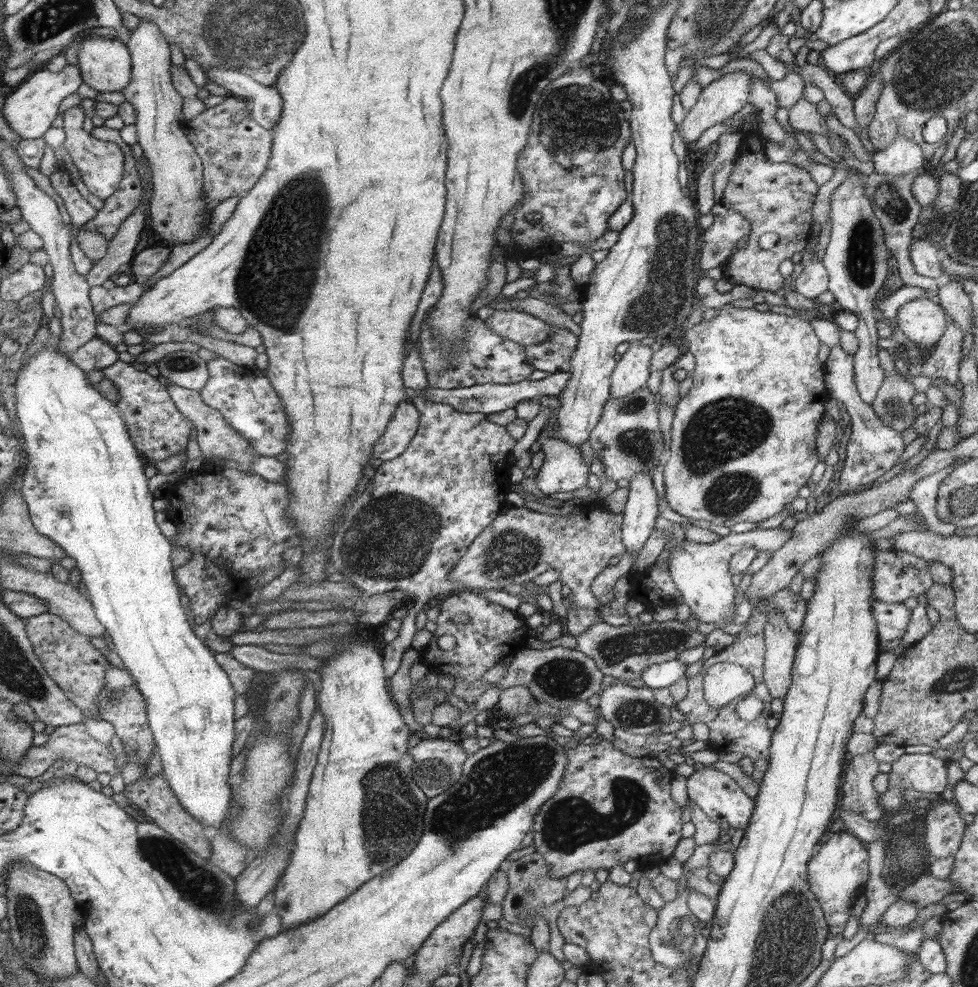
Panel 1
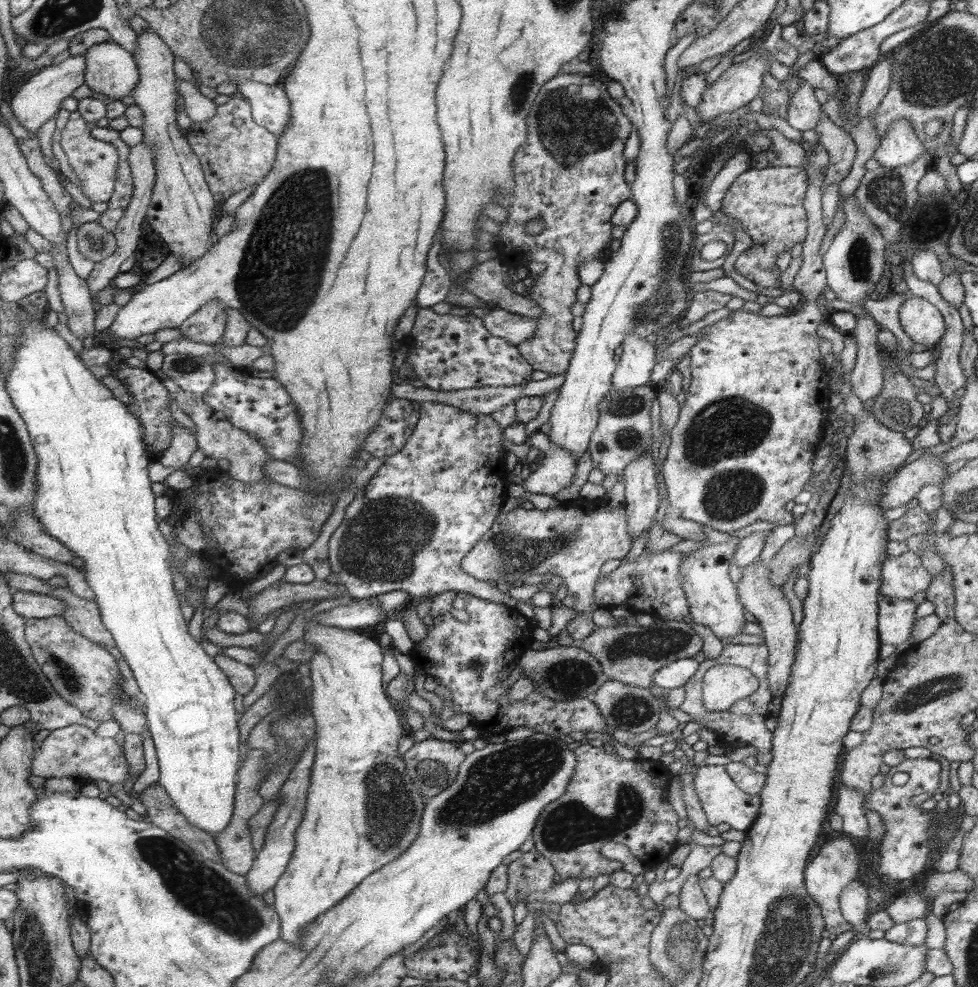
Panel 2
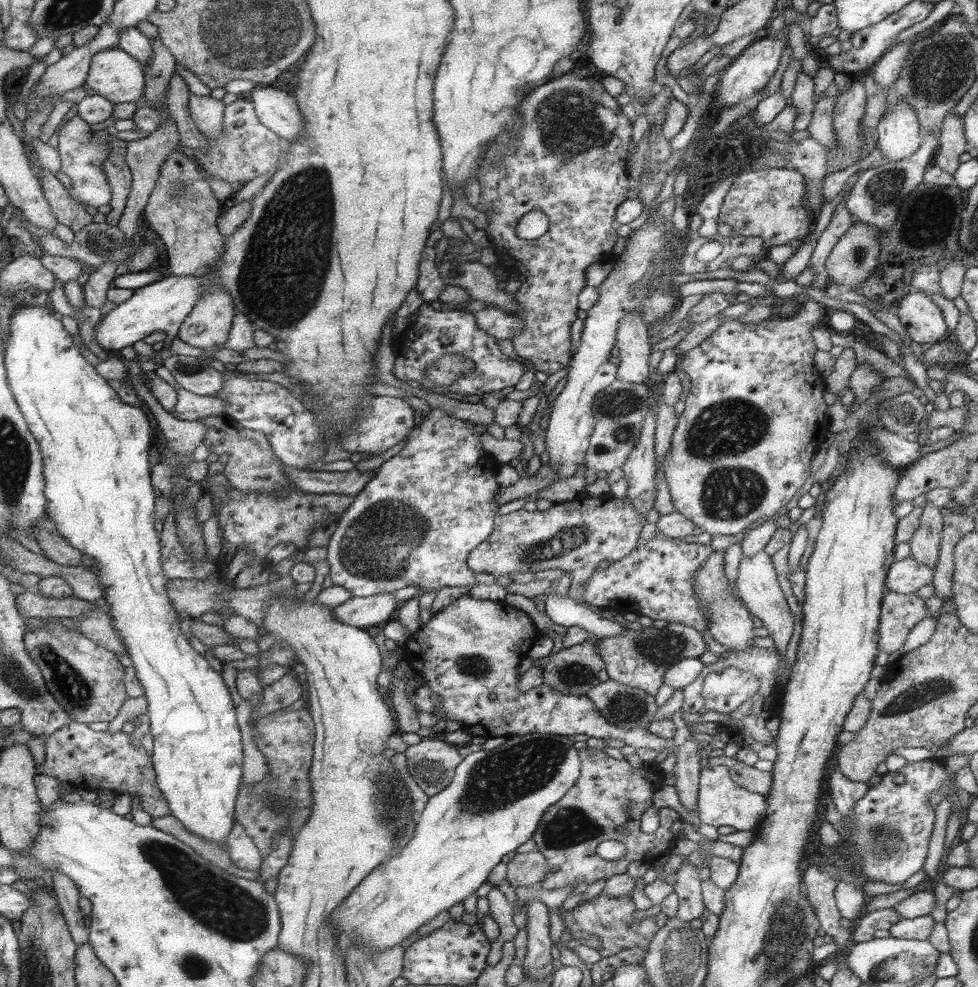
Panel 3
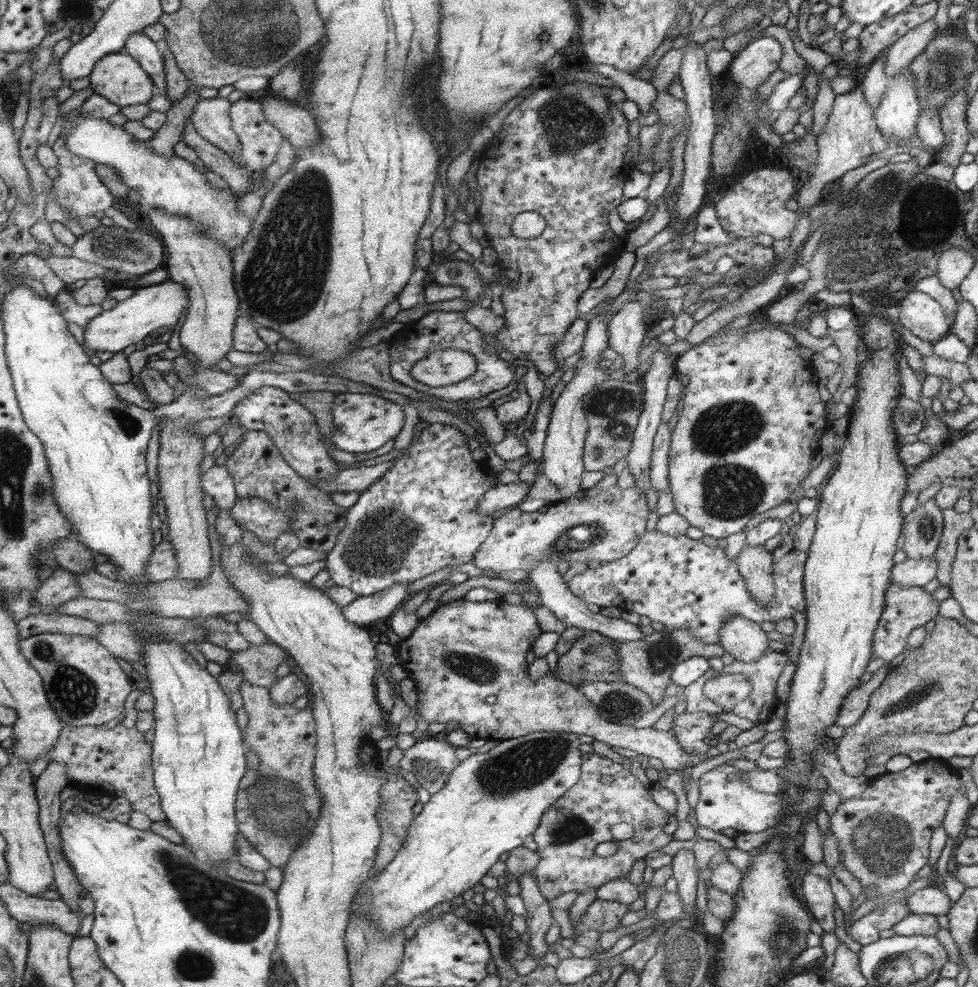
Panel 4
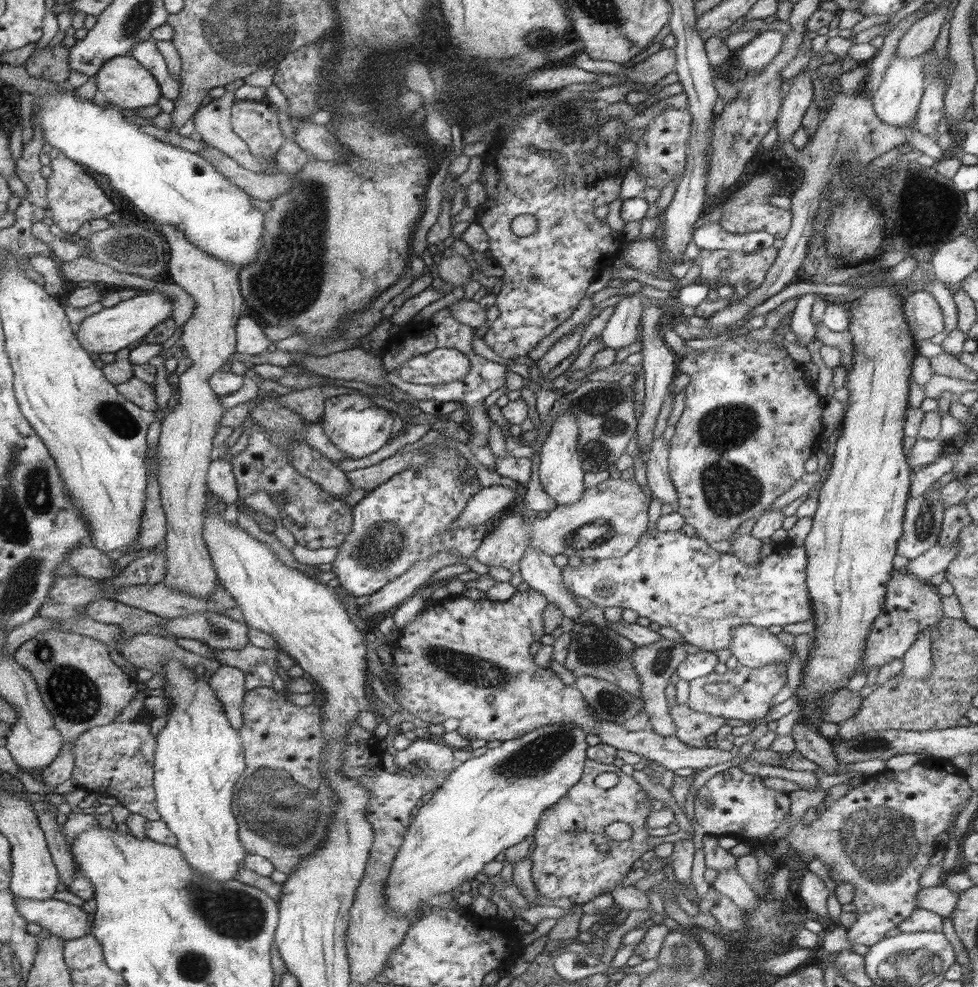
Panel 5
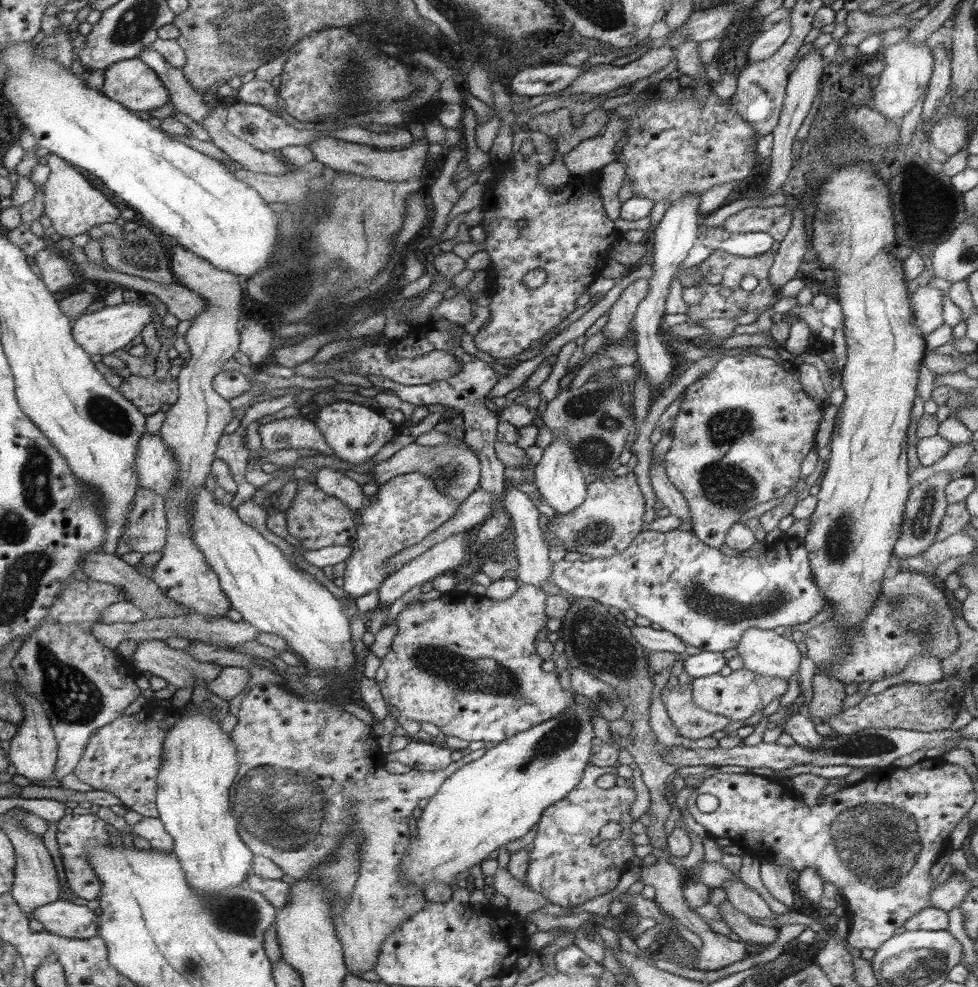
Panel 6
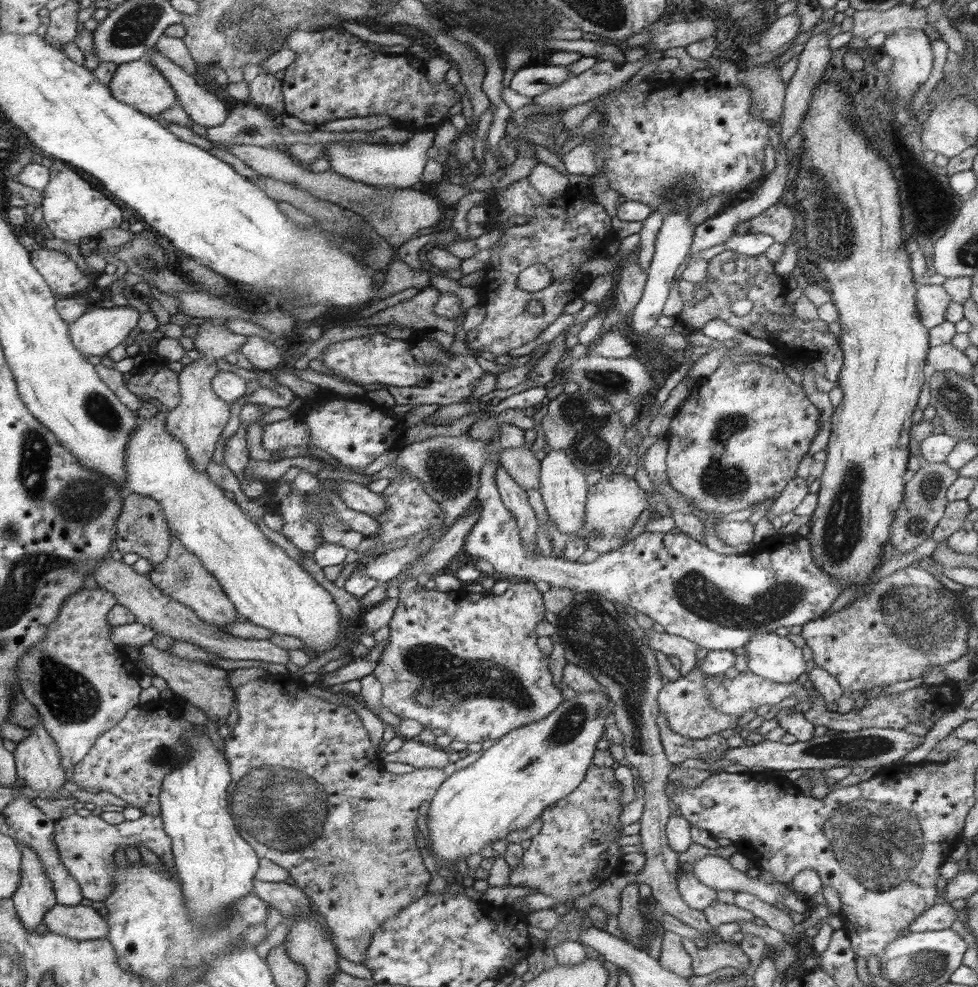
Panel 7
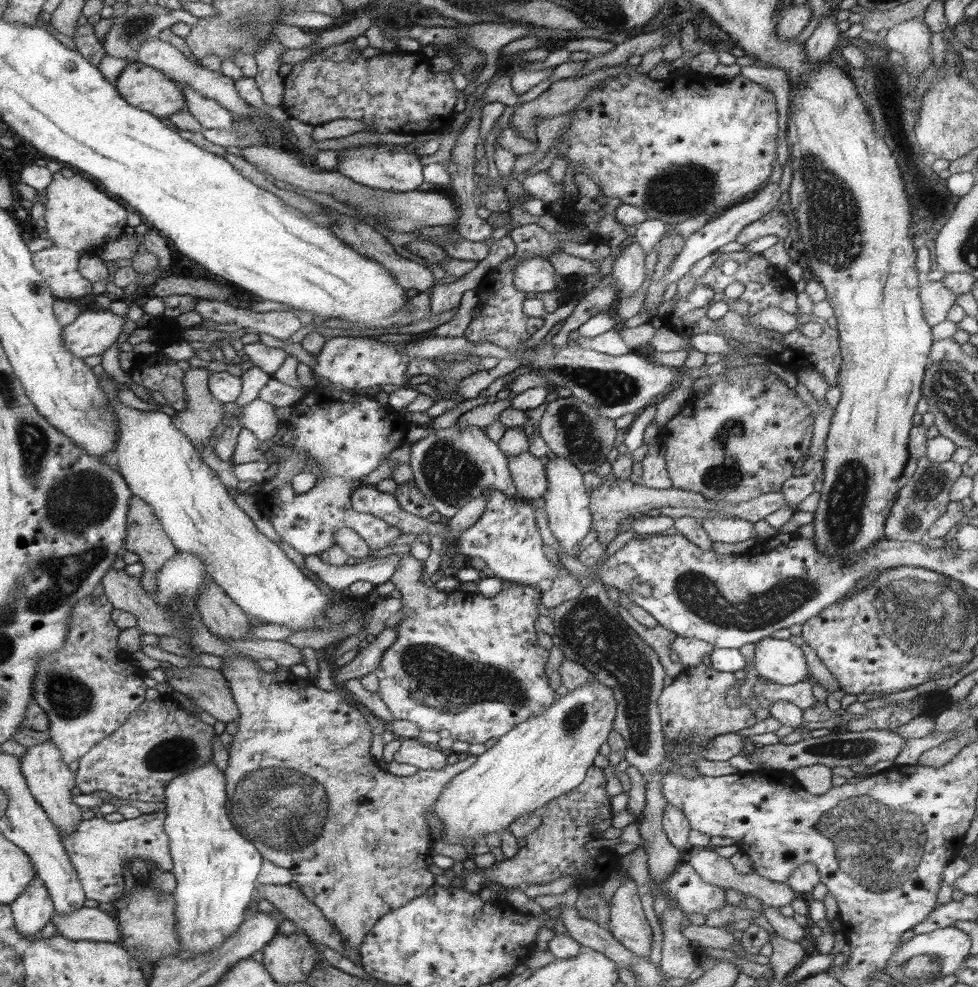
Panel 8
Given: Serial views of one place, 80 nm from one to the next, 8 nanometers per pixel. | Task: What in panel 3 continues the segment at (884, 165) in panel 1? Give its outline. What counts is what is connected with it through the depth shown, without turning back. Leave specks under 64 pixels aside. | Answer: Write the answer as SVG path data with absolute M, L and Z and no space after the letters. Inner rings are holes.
M903 98L881 116L877 148L890 162L912 156L921 147L922 132L915 110Z

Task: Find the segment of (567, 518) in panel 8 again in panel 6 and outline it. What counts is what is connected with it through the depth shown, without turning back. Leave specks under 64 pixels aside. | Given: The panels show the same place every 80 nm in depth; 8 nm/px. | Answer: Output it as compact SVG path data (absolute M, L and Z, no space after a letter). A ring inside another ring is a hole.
M568 437L553 438L553 441L544 448L543 456L534 467L534 482L540 495L546 499L556 513L568 514L579 509L586 501L586 482L584 473L579 469L575 454L573 453Z

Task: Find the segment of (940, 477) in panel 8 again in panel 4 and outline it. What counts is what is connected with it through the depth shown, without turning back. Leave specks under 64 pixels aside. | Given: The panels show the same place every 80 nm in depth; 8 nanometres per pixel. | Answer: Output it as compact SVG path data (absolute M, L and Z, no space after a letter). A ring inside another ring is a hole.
M930 498L924 504L917 504L916 509L906 515L903 525L905 541L899 544L907 558L920 559L935 556L943 533L943 509Z

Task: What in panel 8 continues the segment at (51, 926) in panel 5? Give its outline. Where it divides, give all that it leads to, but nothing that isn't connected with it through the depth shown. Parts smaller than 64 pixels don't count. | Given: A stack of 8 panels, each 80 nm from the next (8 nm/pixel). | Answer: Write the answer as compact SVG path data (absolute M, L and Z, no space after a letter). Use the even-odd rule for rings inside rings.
M84 907L74 913L55 913L52 924L58 935L75 941L113 942L121 944L119 919L98 907Z

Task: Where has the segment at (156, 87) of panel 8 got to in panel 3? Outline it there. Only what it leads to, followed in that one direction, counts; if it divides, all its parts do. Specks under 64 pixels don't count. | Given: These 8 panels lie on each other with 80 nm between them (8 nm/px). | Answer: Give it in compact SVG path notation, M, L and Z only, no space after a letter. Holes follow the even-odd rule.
M110 47L94 54L85 83L110 102L133 103L143 98L146 70L144 64L127 51Z

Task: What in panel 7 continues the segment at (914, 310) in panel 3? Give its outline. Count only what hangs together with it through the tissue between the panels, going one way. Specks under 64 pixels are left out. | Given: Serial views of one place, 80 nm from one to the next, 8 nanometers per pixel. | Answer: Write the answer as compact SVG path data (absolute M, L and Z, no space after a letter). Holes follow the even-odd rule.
M918 285L916 307L920 315L920 322L928 329L942 324L946 320L945 312L950 304L950 296L943 286Z

